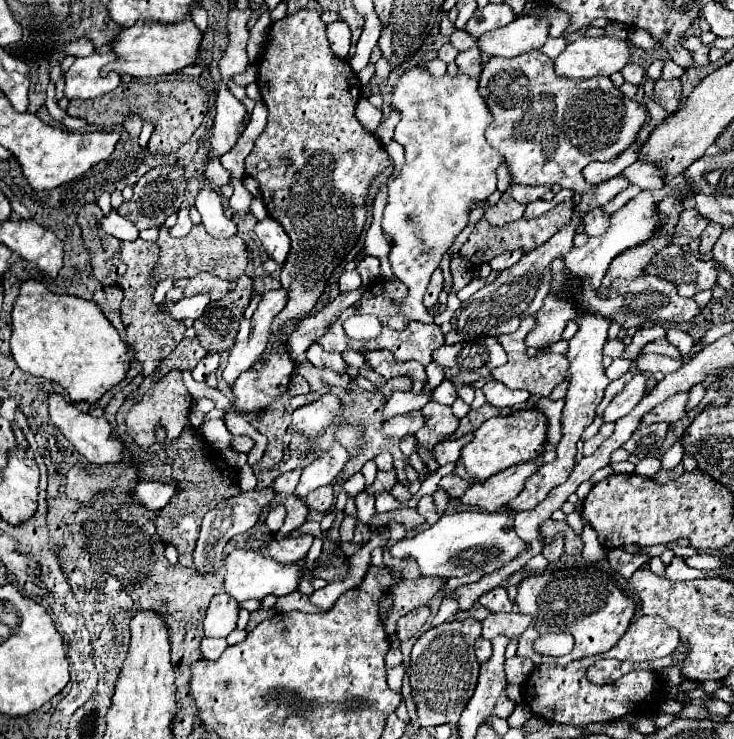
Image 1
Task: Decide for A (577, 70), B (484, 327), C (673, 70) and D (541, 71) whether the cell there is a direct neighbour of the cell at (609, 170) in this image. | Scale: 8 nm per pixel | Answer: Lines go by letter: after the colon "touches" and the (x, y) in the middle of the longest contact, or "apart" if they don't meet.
A: apart
B: touches (608, 179)
C: apart
D: touches (604, 161)

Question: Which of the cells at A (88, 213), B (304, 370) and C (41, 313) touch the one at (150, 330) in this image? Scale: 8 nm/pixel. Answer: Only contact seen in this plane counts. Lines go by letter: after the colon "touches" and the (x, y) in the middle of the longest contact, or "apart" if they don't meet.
A: touches (122, 262)
B: apart
C: touches (129, 350)

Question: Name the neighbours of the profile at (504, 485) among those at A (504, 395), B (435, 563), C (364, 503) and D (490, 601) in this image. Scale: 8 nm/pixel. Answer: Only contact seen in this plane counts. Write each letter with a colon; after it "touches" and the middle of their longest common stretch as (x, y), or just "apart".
A: apart
B: touches (487, 511)
C: apart
D: apart

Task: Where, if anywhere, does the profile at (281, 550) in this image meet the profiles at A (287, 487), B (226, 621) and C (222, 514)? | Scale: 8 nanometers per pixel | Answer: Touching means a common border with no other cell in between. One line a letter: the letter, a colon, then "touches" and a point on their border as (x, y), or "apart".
A: apart
B: apart
C: apart

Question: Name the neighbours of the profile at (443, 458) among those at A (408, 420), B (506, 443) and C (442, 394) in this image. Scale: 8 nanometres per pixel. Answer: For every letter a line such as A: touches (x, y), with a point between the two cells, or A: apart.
A: apart
B: touches (464, 446)
C: apart

